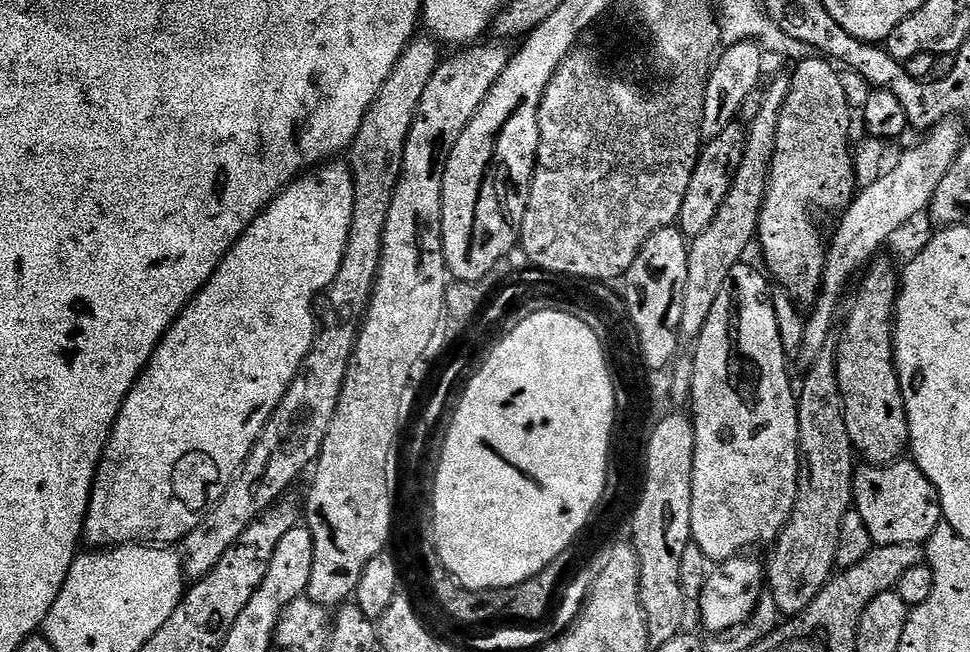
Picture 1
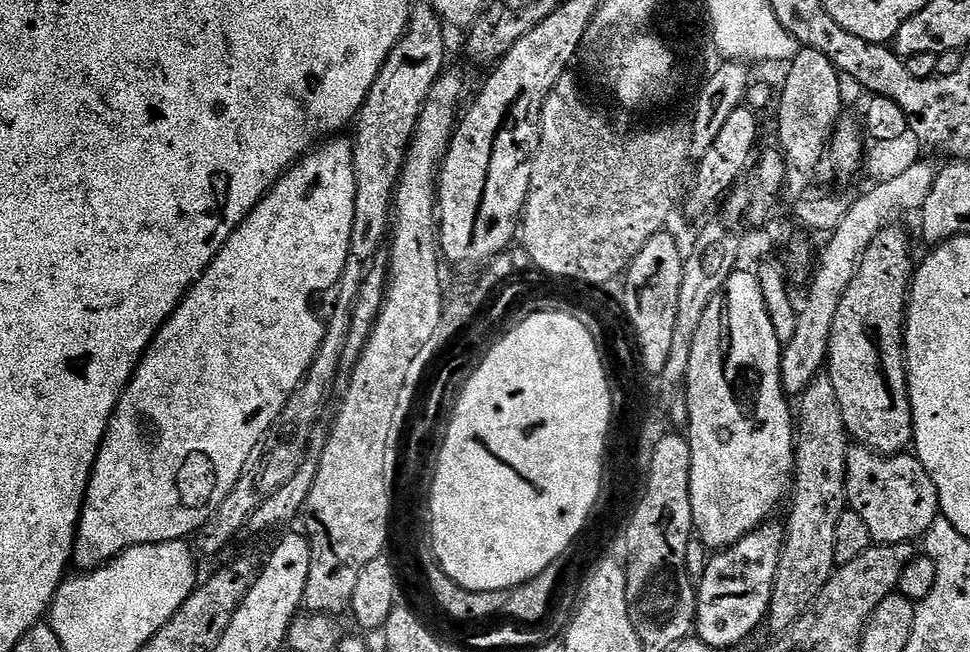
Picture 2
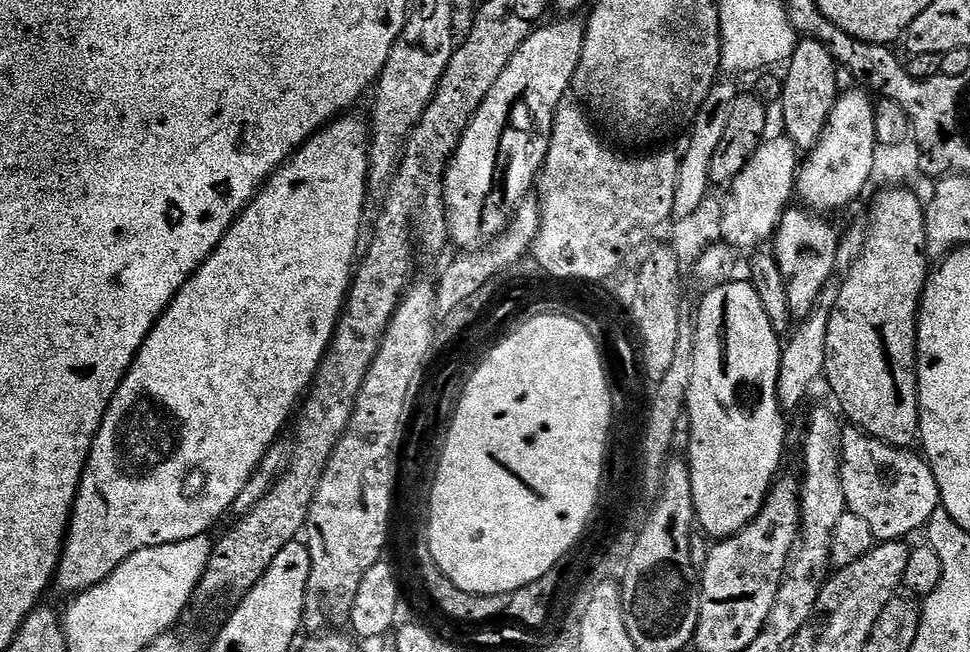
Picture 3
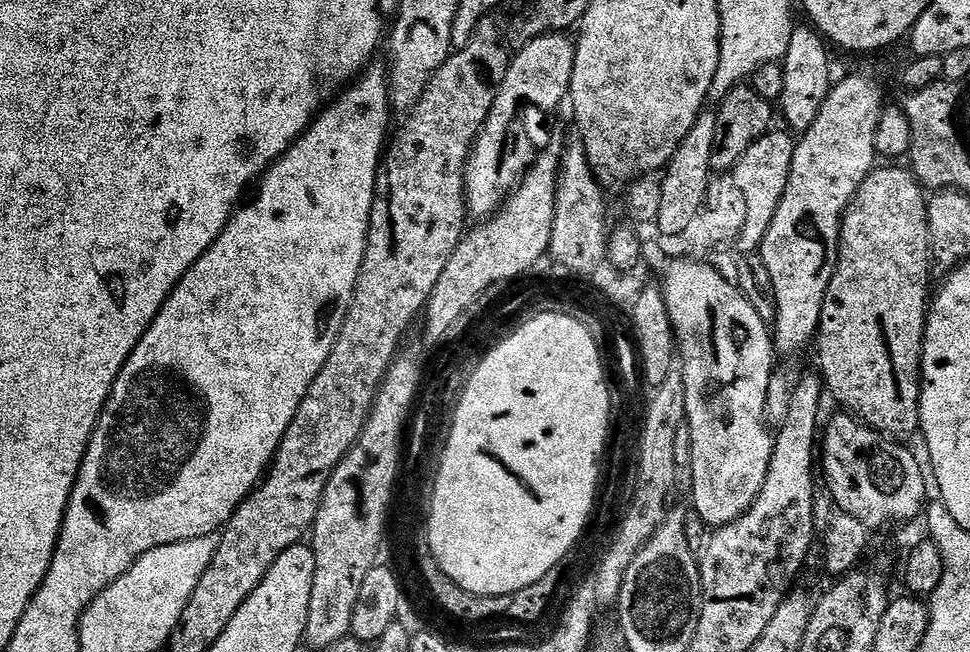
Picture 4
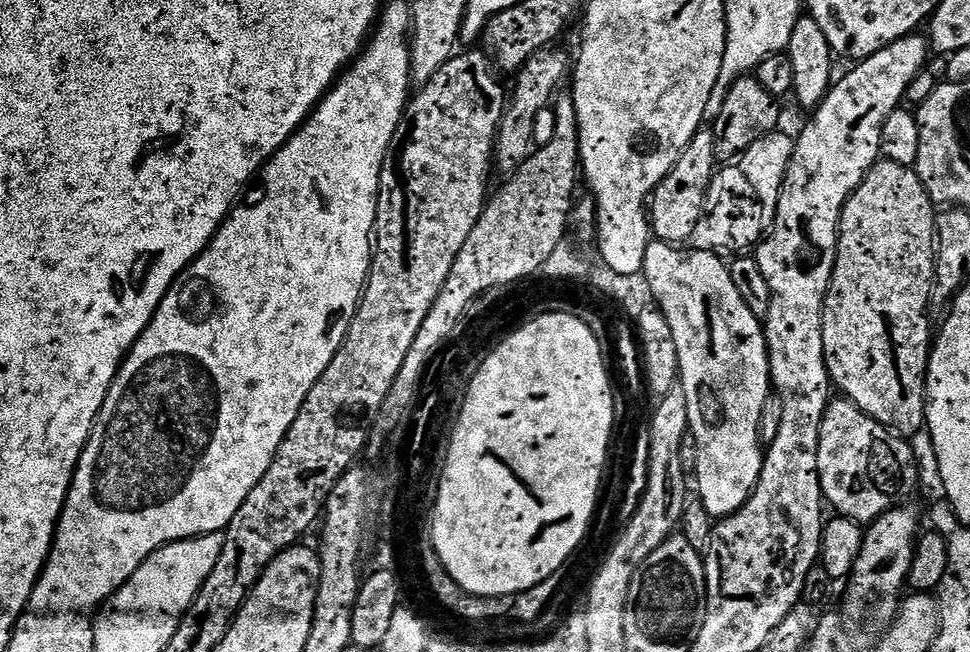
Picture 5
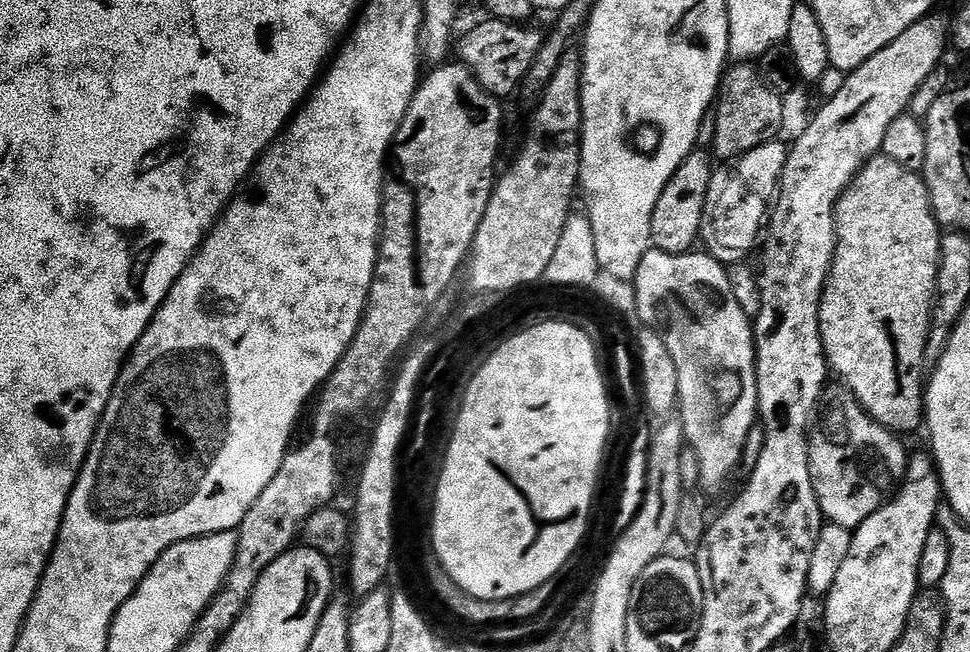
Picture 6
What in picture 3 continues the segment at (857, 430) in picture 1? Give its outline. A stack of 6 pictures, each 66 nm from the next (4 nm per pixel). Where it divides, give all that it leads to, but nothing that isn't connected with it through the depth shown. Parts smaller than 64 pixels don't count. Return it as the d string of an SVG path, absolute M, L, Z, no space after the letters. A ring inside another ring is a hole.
M892 186L876 200L876 205L872 208L872 224L867 225L867 236L865 238L864 249L861 254L847 269L848 277L844 280L844 285L839 285L837 302L832 312L829 314L829 329L826 332L826 354L823 375L828 378L828 384L832 387L832 392L836 395L836 400L840 403L839 411L846 417L847 423L872 436L876 440L881 440L884 444L891 444L894 448L911 449L917 443L920 435L920 403L916 397L916 317L920 315L920 299L924 293L924 285L928 283L930 275L930 261L924 251L926 246L926 226L924 225L924 204L912 192L907 192L907 187Z

